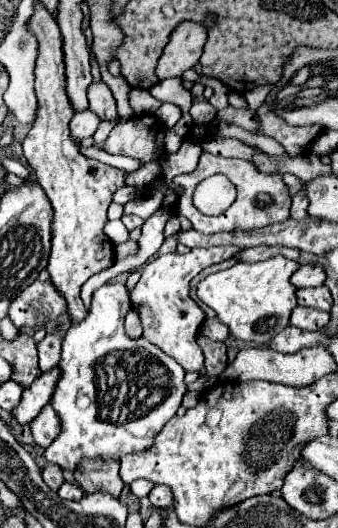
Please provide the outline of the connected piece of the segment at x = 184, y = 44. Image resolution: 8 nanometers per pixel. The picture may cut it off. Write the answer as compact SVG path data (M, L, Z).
M193 21L179 23L163 49L163 55L157 65L157 77L159 79L181 77L183 71L197 65L205 41L207 29L203 23L201 25Z

